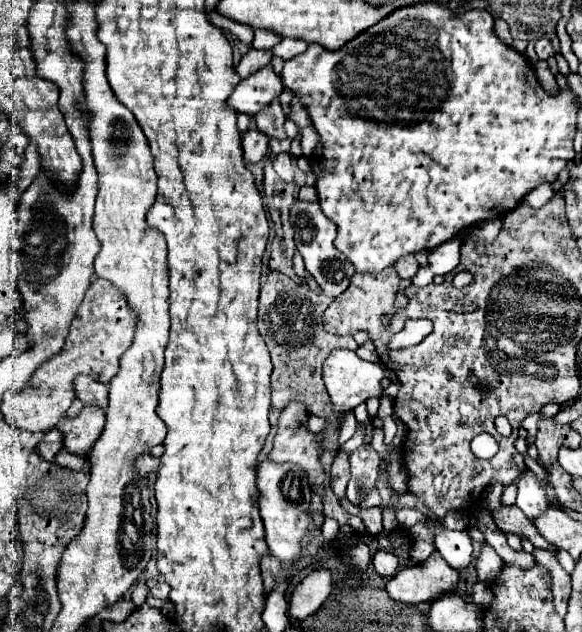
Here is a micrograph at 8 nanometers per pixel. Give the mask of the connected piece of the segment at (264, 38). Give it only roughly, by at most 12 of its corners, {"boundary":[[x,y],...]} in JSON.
{"boundary":[[255,31],[253,47],[271,49],[281,39],[269,31]]}

